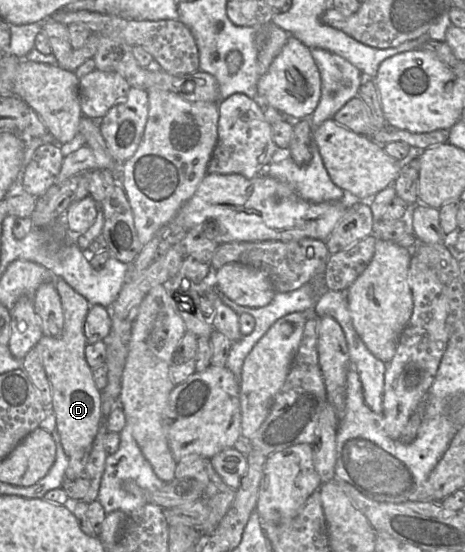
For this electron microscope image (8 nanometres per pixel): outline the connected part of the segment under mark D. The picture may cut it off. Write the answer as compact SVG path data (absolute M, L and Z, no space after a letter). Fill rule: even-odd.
M62 278L56 279L55 286L64 313L63 331L59 337L43 335L35 347L52 387L51 406L56 416L56 430L69 458L81 449L92 447L101 424L101 391L96 387L93 369L85 358L85 320L91 304Z

